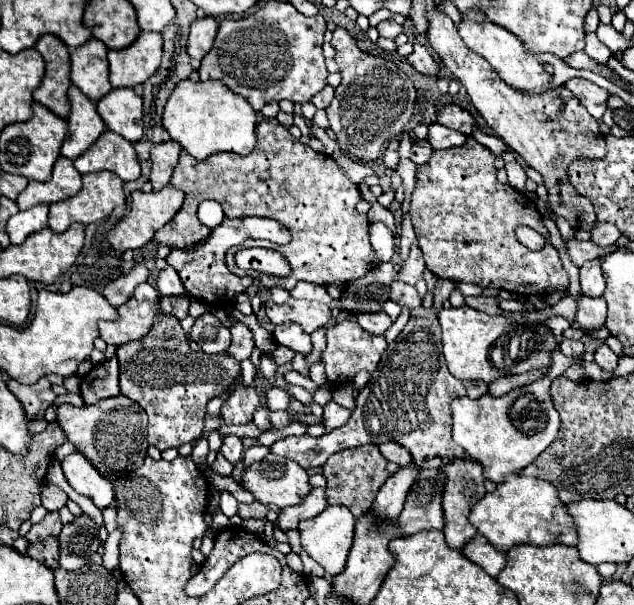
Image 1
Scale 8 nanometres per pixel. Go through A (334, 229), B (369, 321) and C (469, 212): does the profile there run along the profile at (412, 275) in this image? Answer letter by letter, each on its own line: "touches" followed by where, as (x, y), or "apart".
A: apart
B: apart
C: touches (422, 254)

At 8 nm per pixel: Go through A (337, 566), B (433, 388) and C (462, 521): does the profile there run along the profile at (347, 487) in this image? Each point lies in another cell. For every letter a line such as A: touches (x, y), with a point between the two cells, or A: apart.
A: touches (345, 507)
B: touches (349, 448)
C: apart

